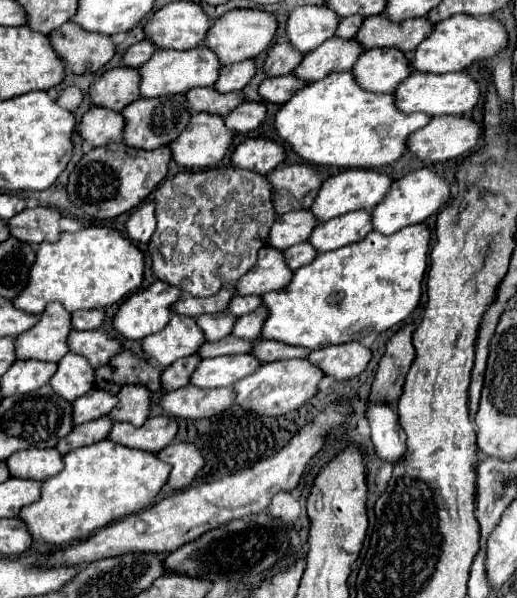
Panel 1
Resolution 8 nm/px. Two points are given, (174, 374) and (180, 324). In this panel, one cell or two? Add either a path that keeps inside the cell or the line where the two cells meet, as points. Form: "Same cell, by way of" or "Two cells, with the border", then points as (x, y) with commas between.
Two cells, with the border (164, 368), (169, 367), (169, 365), (172, 365), (173, 363), (175, 363), (175, 361), (178, 361), (183, 357), (189, 357), (189, 355), (198, 354)

